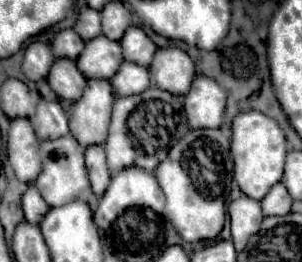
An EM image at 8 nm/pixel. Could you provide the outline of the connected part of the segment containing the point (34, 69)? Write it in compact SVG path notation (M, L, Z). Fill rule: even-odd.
M31 43L25 49L21 69L31 81L41 81L49 75L49 69L51 69L53 61L55 61L55 57L53 57L47 43Z

